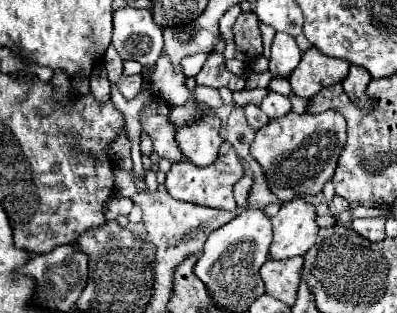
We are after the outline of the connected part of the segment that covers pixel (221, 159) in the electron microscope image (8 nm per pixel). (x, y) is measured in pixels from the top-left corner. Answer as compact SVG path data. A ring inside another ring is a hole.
M224 141L220 151L218 151L218 159L208 167L198 167L192 161L173 163L170 171L166 173L166 183L164 185L166 185L168 193L178 201L188 201L188 203L196 203L196 205L206 205L206 207L214 207L214 209L232 211L232 209L236 209L232 187L242 175L244 175L242 161L234 153L234 147Z

